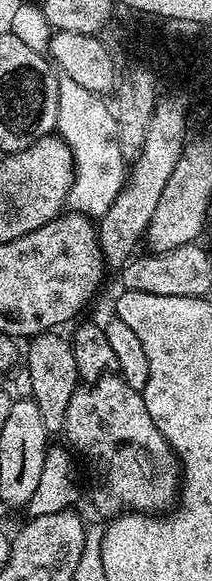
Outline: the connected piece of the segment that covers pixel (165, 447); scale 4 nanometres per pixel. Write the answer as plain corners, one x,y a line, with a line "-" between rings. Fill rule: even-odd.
110,373
94,383
78,386
71,397
71,405
67,405
64,434
69,435
68,446
89,462
89,499
94,509
104,517
116,517
130,511
165,513
178,502
181,466
177,454
163,433
159,433
151,413
147,413
144,394
127,385
119,374

